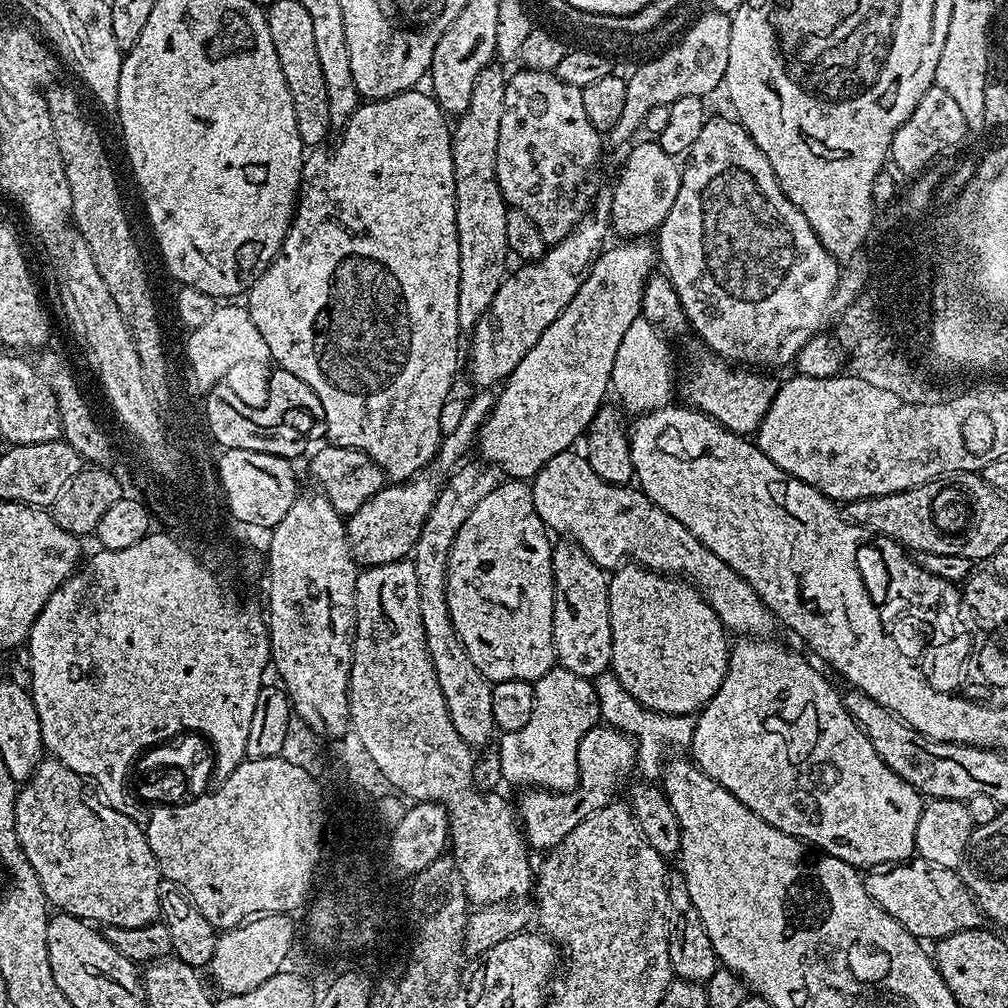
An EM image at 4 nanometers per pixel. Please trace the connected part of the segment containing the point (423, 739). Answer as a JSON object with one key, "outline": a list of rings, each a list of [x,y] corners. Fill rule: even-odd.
{"outline":[[[411,559],[392,561],[389,564],[374,565],[365,567],[356,577],[356,634],[352,638],[352,669],[350,670],[350,682],[348,683],[348,714],[350,717],[350,727],[358,732],[362,738],[363,745],[367,752],[374,758],[375,765],[384,775],[388,784],[392,783],[395,791],[404,791],[410,794],[418,802],[429,800],[435,804],[442,805],[448,811],[448,839],[450,841],[450,859],[454,865],[455,875],[460,875],[460,880],[464,883],[464,892],[478,906],[489,904],[502,904],[511,901],[512,895],[520,896],[523,892],[531,893],[534,888],[534,864],[528,861],[530,849],[528,841],[524,839],[522,825],[517,813],[504,800],[487,800],[489,798],[475,781],[472,780],[472,765],[474,759],[474,748],[462,740],[462,737],[451,721],[447,712],[447,704],[443,700],[442,690],[439,689],[438,678],[435,677],[435,668],[431,662],[431,656],[427,652],[426,634],[423,630],[422,616],[419,613],[419,596],[417,575],[415,566]]]}

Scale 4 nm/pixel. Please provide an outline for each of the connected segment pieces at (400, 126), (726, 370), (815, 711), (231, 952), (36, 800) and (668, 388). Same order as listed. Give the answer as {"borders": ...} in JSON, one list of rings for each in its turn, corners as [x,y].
{"borders":[[[[409,90],[385,100],[361,103],[339,133],[340,141],[333,146],[332,152],[312,150],[307,153],[304,168],[300,171],[300,191],[288,233],[268,269],[246,293],[248,313],[254,326],[258,326],[258,334],[266,341],[268,356],[276,359],[279,367],[290,370],[294,378],[302,378],[302,382],[318,394],[318,402],[322,402],[322,410],[326,410],[327,439],[343,448],[365,452],[392,482],[411,480],[435,458],[441,442],[438,414],[442,414],[442,406],[453,395],[456,367],[462,364],[462,331],[458,322],[459,240],[451,152],[453,129],[436,97],[420,91]]],[[[703,354],[692,360],[688,368],[688,376],[679,377],[678,392],[688,396],[687,403],[698,412],[712,416],[724,428],[736,432],[739,436],[755,433],[760,427],[762,418],[766,418],[766,410],[776,397],[777,381],[772,381],[760,370],[749,370],[744,366],[733,366],[729,361],[715,355]]],[[[740,638],[731,645],[728,654],[728,669],[724,675],[722,686],[710,698],[703,708],[699,709],[695,717],[693,742],[690,756],[697,768],[704,771],[714,782],[726,786],[738,802],[742,802],[758,818],[762,818],[770,826],[782,830],[791,836],[797,836],[805,844],[830,854],[834,858],[842,858],[842,862],[851,864],[857,870],[876,870],[881,866],[891,866],[913,859],[916,851],[916,835],[918,834],[918,818],[922,814],[926,800],[910,782],[906,782],[874,750],[870,738],[866,738],[858,722],[846,710],[844,696],[836,693],[836,688],[807,660],[796,652],[791,652],[784,644],[775,644],[772,638]]],[[[266,912],[262,916],[253,916],[244,921],[243,924],[233,928],[223,929],[216,937],[214,946],[214,958],[210,965],[212,972],[211,983],[221,988],[224,996],[241,996],[250,990],[258,990],[266,978],[274,978],[285,967],[288,955],[292,952],[292,939],[296,936],[296,928],[292,925],[293,917],[283,912]]],[[[53,758],[40,761],[34,774],[16,793],[18,842],[38,874],[49,905],[96,926],[137,928],[161,919],[162,873],[148,845],[145,829],[105,803],[83,776]]],[[[643,318],[635,320],[630,325],[630,330],[622,334],[618,355],[614,357],[611,391],[614,396],[616,392],[615,399],[629,413],[647,414],[655,408],[669,407],[671,400],[668,399],[672,392],[674,396],[674,376],[672,380],[672,348],[667,339],[669,337],[661,329]]]]}

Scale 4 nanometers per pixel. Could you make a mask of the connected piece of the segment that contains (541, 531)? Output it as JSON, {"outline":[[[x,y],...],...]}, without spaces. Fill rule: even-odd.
{"outline":[[[505,479],[497,483],[496,488],[486,495],[482,501],[470,510],[466,522],[462,522],[461,529],[453,538],[453,548],[449,554],[448,568],[448,604],[449,616],[453,620],[454,630],[460,635],[462,645],[466,653],[470,654],[471,661],[481,671],[489,682],[498,680],[527,680],[535,682],[542,678],[557,663],[554,642],[552,641],[552,611],[554,610],[554,598],[552,597],[552,549],[553,541],[548,541],[550,532],[534,510],[534,501],[531,497],[531,487],[523,480]]]}

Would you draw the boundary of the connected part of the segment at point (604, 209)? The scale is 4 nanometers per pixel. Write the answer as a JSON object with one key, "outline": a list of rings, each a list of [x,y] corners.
{"outline":[[[604,194],[597,200],[595,197],[590,214],[585,215],[567,238],[551,245],[541,260],[521,263],[516,273],[505,275],[494,300],[470,332],[472,345],[466,348],[466,368],[468,364],[477,389],[488,390],[493,387],[491,384],[499,385],[507,380],[514,366],[530,354],[530,346],[542,338],[546,326],[566,310],[570,298],[578,294],[578,286],[582,286],[592,263],[605,247],[608,232],[610,236],[611,215],[611,195]]]}

